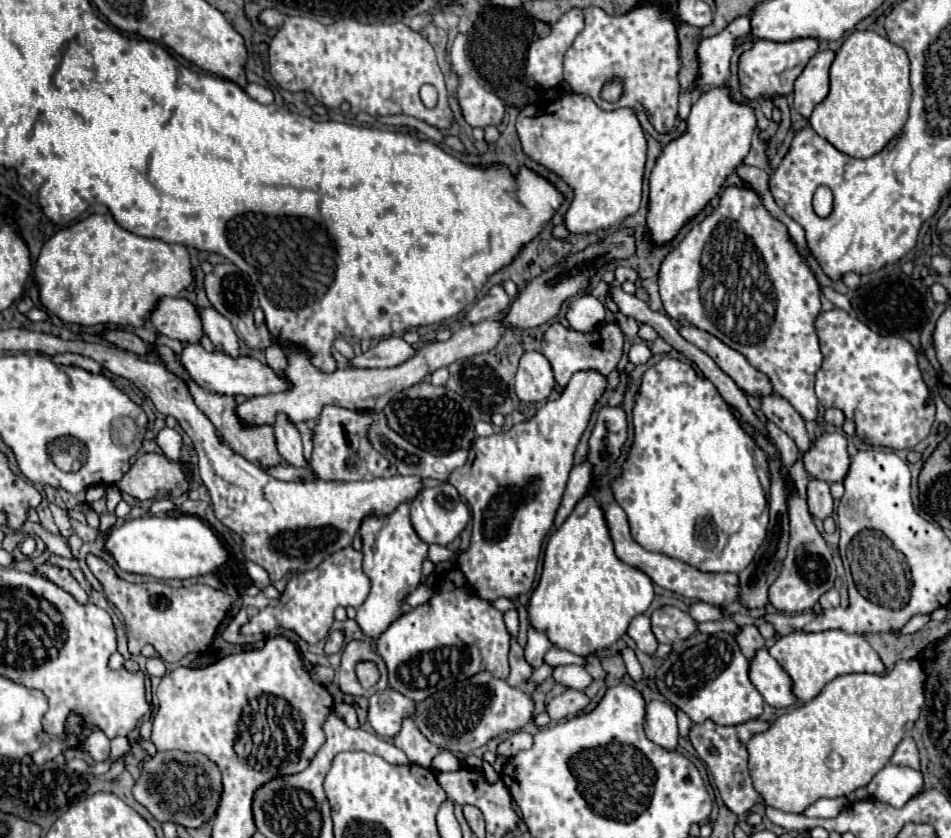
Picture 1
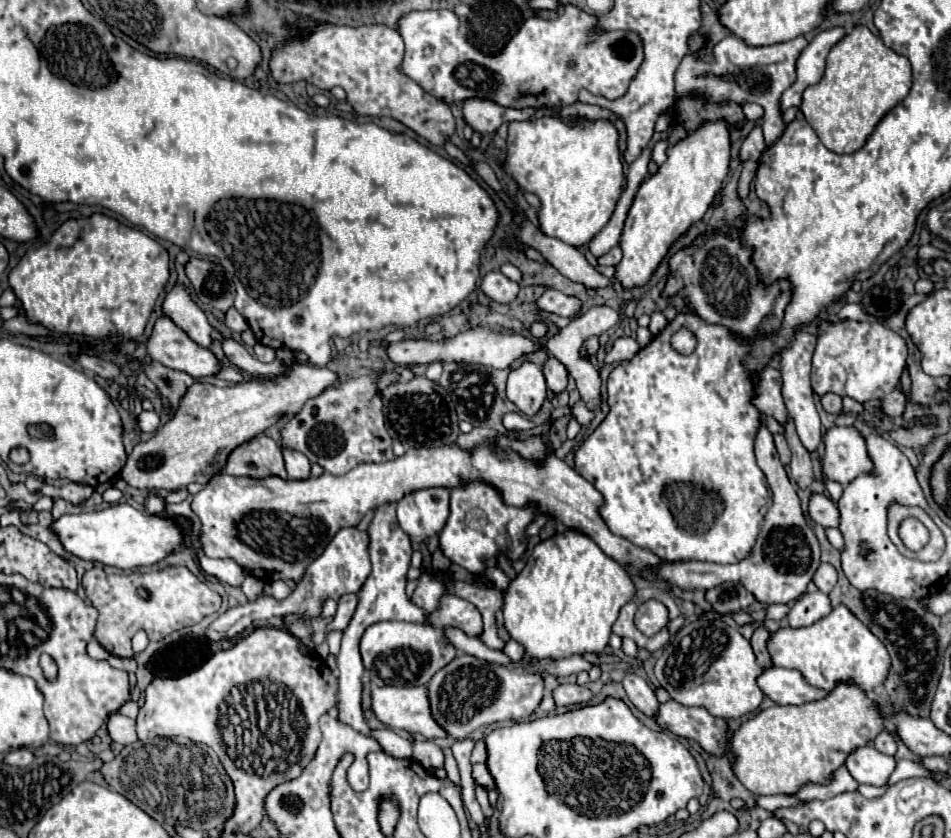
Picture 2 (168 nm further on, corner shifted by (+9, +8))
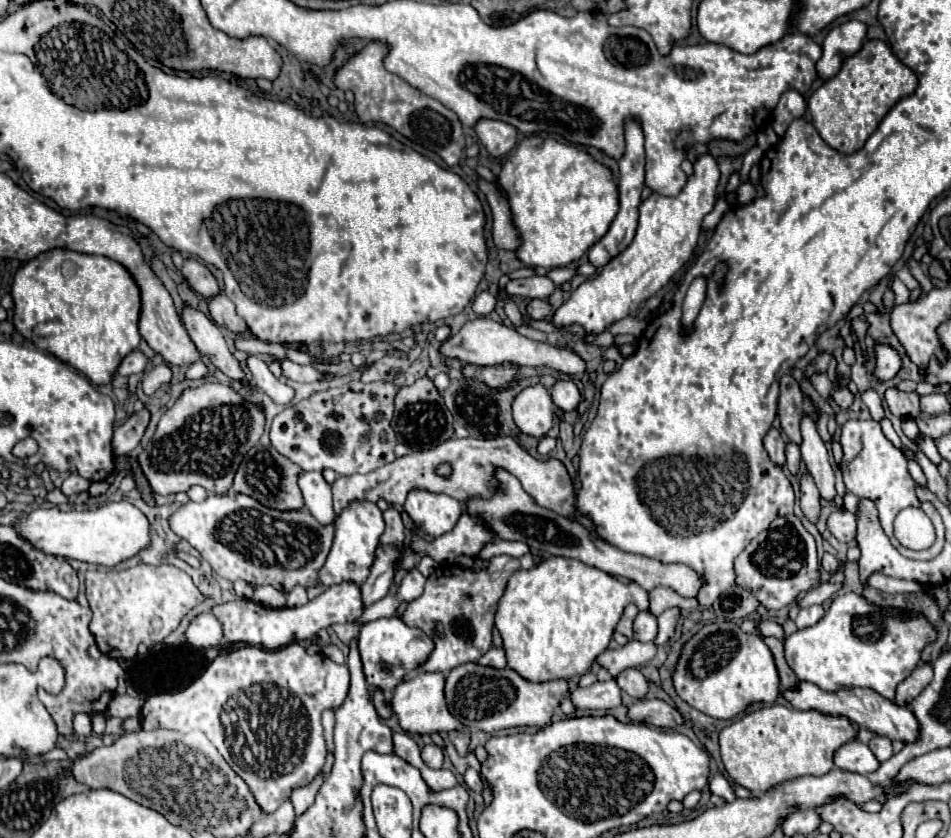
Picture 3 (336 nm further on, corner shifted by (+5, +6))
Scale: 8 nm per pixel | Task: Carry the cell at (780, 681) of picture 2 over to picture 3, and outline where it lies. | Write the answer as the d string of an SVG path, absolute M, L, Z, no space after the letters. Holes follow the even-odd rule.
M798 681L798 687L794 691L782 691L782 697L794 707L794 709L814 709L828 715L844 715L850 721L854 721L860 727L866 727L870 731L876 731L878 735L884 735L892 741L902 743L914 743L918 739L918 719L914 719L914 713L910 707L900 707L894 701L870 691L870 689L842 689L842 691L822 691L820 687L814 687L814 683Z

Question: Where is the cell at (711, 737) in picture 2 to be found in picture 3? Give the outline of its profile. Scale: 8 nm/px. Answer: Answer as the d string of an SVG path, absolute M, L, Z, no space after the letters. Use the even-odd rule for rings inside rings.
M640 699L640 701L636 701L634 705L628 707L628 717L632 721L640 721L640 723L664 727L664 729L676 729L678 725L688 723L676 707L668 705L662 699Z

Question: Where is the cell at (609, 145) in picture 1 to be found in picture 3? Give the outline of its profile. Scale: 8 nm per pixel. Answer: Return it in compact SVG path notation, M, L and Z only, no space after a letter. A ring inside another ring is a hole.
M526 135L500 171L500 187L508 195L514 225L522 235L522 245L516 251L520 261L528 267L566 267L578 261L602 235L606 235L614 215L618 215L618 185L614 181L612 171L598 163L592 155L576 149L570 143L560 143L554 137L542 139L540 135Z

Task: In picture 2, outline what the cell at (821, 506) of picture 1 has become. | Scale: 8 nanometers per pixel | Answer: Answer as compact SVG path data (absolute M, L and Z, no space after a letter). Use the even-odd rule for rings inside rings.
M822 493L812 495L812 499L810 499L810 517L812 517L814 523L822 525L824 529L840 525L838 507L828 497L824 497Z

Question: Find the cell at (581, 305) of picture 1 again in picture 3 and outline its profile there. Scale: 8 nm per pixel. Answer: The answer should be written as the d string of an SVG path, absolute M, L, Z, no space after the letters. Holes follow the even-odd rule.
M532 299L528 305L528 315L530 319L546 319L554 313L550 301L542 301L542 299Z

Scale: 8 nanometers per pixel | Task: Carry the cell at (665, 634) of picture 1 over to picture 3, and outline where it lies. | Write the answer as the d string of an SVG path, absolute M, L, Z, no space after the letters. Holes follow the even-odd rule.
M640 611L634 621L634 639L638 641L654 641L658 635L658 619L650 611Z

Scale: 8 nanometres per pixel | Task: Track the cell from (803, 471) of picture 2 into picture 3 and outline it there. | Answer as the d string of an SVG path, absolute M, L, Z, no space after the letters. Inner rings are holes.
M804 473L800 477L800 507L804 511L804 515L816 523L818 515L820 515L820 495L818 495L818 487L814 487L814 479L810 479L810 473Z

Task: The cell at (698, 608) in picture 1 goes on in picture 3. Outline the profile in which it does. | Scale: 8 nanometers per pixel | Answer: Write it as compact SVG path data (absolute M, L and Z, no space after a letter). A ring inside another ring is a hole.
M760 619L756 629L758 629L758 633L760 633L760 635L764 635L764 637L772 635L772 637L776 637L776 639L784 641L784 631L782 631L782 627L780 627L778 623L774 623L774 621L768 621L768 619Z

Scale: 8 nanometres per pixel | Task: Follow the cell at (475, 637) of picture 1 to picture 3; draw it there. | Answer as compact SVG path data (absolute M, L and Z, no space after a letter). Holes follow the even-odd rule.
M386 617L364 623L358 633L358 649L364 663L366 681L368 685L382 691L398 687L398 683L402 683L410 673L418 671L418 667L422 667L422 663L426 663L426 659L430 657L430 647L430 637L424 635L424 631L418 627L408 627L406 623L402 623L400 617Z

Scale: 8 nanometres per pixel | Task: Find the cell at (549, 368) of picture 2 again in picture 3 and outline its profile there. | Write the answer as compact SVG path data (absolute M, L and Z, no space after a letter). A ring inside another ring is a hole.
M556 381L550 395L554 405L562 411L574 411L580 403L580 393L574 381Z

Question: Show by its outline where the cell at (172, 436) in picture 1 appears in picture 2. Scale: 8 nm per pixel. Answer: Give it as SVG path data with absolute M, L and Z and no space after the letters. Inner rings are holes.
M142 411L136 419L136 431L140 433L154 433L160 425L160 417L156 411Z

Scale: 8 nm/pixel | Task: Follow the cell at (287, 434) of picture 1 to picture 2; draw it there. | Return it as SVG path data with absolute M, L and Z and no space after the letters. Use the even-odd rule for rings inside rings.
M284 449L284 461L286 461L286 471L290 479L310 479L310 461L306 459L304 453Z

